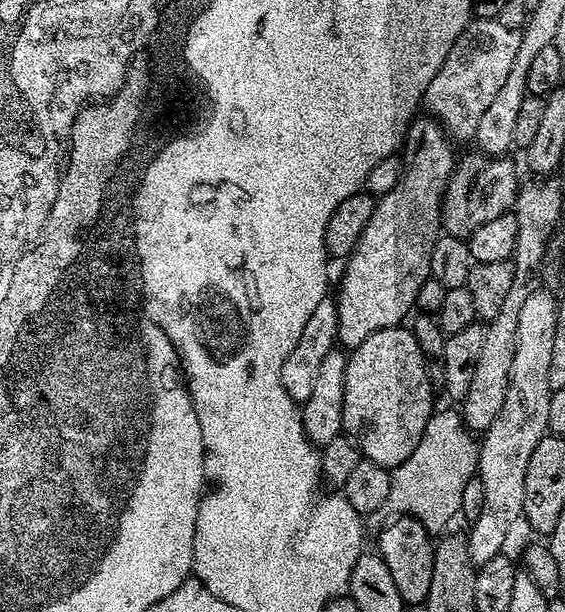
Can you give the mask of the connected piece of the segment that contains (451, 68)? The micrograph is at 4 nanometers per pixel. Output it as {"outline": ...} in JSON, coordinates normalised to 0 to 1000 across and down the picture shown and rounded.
{"outline":[[[839,29],[825,47],[807,62],[786,108],[765,127],[750,158],[750,176],[773,196],[805,230],[837,230],[846,219],[850,186],[878,160],[885,141],[892,141],[906,101],[920,82],[924,54],[915,46],[887,39],[880,29]]]}

